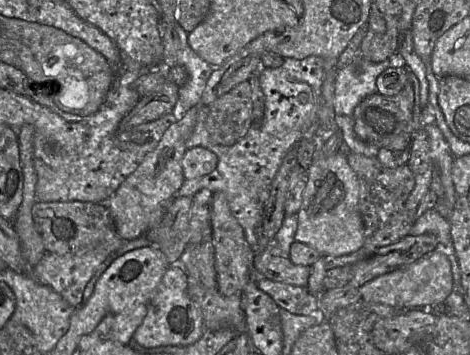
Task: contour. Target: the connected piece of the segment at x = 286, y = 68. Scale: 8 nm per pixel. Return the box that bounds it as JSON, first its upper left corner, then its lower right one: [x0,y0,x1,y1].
[176,56,324,251]

